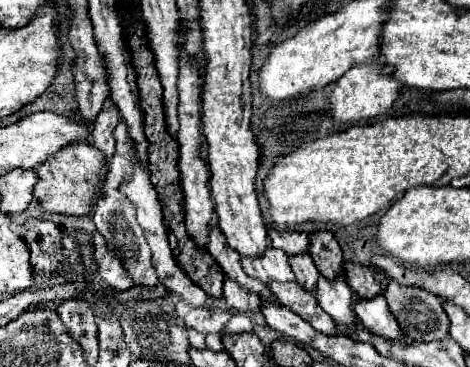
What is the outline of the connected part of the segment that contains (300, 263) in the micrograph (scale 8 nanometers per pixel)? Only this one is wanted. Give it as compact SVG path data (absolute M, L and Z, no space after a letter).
M308 253L306 255L296 255L294 259L288 259L288 263L290 263L290 267L292 267L294 275L296 275L298 285L302 285L306 291L314 293L320 273L318 273L314 261L310 259L310 255Z

